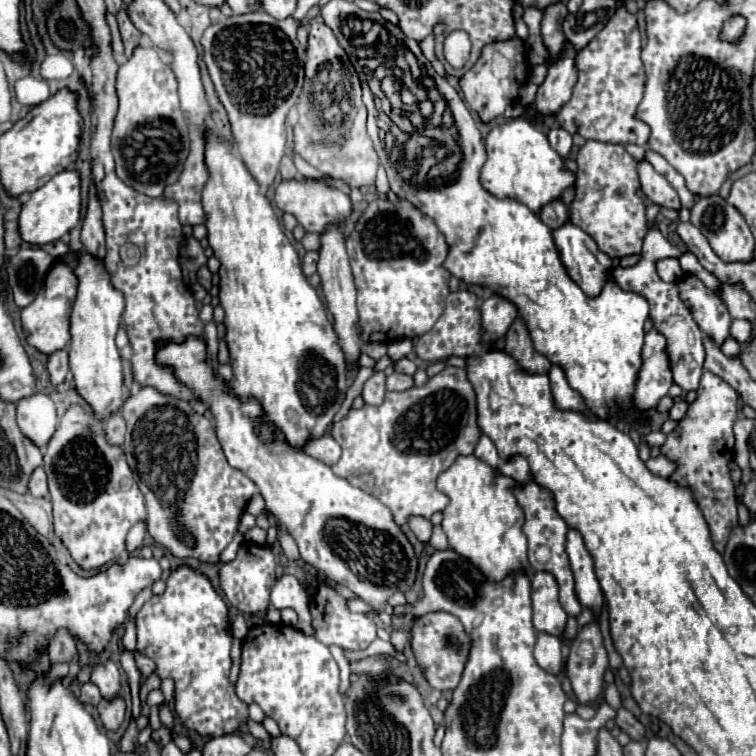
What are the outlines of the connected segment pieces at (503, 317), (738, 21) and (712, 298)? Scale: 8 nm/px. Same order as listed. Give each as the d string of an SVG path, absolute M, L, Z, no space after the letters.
M493 293L489 299L481 303L481 313L483 313L483 333L487 333L487 337L495 337L495 341L501 341L519 311L509 299Z
M733 17L731 21L727 21L727 25L723 27L723 39L737 41L743 35L743 25L745 21L741 17Z
M687 275L677 281L679 295L691 309L693 319L701 327L705 335L715 337L715 343L721 345L729 335L731 315L727 313L727 307L723 301L703 285L701 279L695 275Z

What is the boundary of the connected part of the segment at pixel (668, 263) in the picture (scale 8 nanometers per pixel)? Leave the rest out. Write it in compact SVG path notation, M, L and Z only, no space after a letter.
M663 259L663 261L659 261L657 263L657 273L667 283L673 283L673 281L677 281L683 275L677 259Z

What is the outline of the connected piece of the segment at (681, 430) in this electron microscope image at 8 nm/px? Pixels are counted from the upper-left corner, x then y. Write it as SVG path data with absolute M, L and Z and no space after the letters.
M703 371L695 403L689 405L687 415L679 421L679 427L667 435L667 441L661 447L661 453L665 457L671 457L671 461L679 465L671 479L693 491L719 553L723 553L725 549L731 525L737 523L737 501L733 489L735 485L729 475L729 461L733 459L735 445L733 423L737 419L737 403L739 395L731 385L727 385L719 375Z

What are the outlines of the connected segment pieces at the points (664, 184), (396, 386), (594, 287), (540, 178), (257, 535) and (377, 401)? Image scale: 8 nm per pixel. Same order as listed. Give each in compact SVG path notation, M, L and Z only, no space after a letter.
M637 161L637 173L639 173L639 183L641 191L653 201L659 203L661 207L675 207L679 209L679 197L677 191L669 185L669 181L659 175L649 161Z
M393 373L387 377L387 391L403 391L413 387L413 377L403 373Z
M571 223L555 229L553 239L563 265L567 265L567 273L571 273L571 279L579 281L585 293L599 293L603 287L603 273L607 273L611 259L597 251L595 241L583 229Z
M523 117L505 121L501 125L495 125L485 137L485 149L487 149L487 161L481 169L481 185L491 195L495 195L499 199L515 199L515 201L527 205L533 213L537 213L545 203L549 203L553 199L559 199L561 191L575 181L575 175L571 171L563 169L563 159L559 157L557 151L551 149L549 141L547 141L547 135L541 129L533 127Z
M253 527L245 533L245 541L251 541L251 543L257 543L257 545L265 545L267 543L267 531L265 529L259 529L259 527Z
M375 373L367 379L367 383L363 385L363 399L369 405L381 405L383 397L385 397L385 375Z

